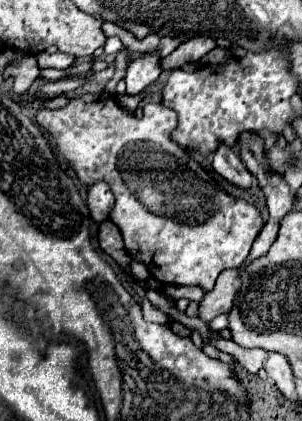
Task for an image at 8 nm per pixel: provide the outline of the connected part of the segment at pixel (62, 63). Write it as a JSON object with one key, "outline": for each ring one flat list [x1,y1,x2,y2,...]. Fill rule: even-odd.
{"outline":[[40,52,38,56,38,66,40,68,58,68,58,70,66,70,74,64,74,56,72,54,64,54,64,52,54,52,54,54,46,54]]}

